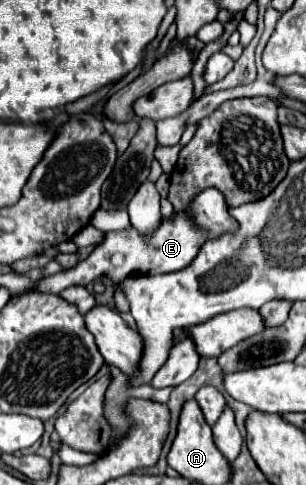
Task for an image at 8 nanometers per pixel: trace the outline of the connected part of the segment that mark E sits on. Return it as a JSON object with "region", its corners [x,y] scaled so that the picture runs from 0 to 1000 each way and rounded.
{"region":[[[673,388],[654,400],[641,400],[614,433],[569,437],[562,449],[529,449],[523,466],[490,478],[464,482],[438,466],[346,478],[340,495],[288,524],[288,532],[261,536],[242,553],[196,557],[183,565],[150,565],[131,577],[118,577],[111,598],[118,606],[196,606],[203,598],[229,590],[281,590],[333,569],[353,569],[366,581],[392,581],[418,573],[425,565],[556,565],[582,561],[647,528],[654,511],[732,482],[765,482],[778,474],[778,458],[745,441],[739,408],[706,388]]]}

